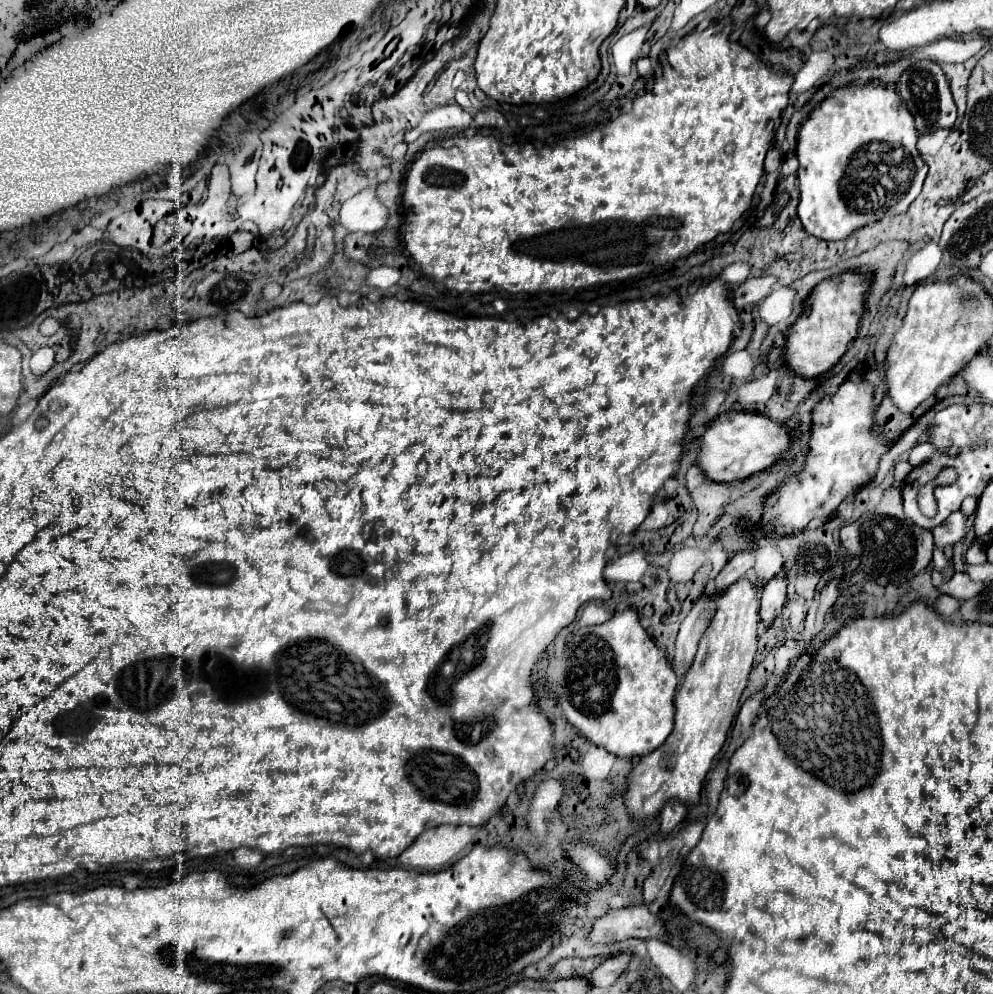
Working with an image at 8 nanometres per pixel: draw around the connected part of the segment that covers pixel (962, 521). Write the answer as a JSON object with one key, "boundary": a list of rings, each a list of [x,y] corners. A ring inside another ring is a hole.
{"boundary":[[[962,511],[952,513],[942,525],[938,525],[932,533],[934,533],[934,545],[944,549],[946,545],[954,545],[956,541],[960,541],[966,535],[966,527],[968,527],[968,519]]]}

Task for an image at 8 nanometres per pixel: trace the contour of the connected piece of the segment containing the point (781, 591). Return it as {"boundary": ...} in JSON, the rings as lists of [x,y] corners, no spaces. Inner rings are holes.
{"boundary":[[[780,571],[776,577],[772,577],[764,587],[762,587],[762,597],[760,597],[760,617],[766,625],[772,625],[774,617],[780,613],[784,601],[786,601],[786,573]]]}

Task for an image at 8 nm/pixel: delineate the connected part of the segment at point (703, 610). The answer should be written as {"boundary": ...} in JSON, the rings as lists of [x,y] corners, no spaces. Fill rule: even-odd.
{"boundary":[[[702,597],[682,621],[678,637],[676,637],[676,645],[674,645],[674,659],[672,659],[674,669],[678,669],[682,663],[690,667],[692,657],[696,655],[700,633],[704,633],[704,621],[712,617],[712,609],[714,609],[712,601],[708,597]]]}

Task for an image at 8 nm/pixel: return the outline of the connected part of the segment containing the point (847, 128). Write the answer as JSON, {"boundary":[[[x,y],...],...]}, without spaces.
{"boundary":[[[880,81],[836,89],[836,93],[826,97],[798,129],[798,215],[804,229],[818,239],[838,241],[846,239],[852,231],[868,225],[870,221],[878,221],[892,205],[902,199],[906,211],[908,205],[918,197],[928,173],[928,165],[916,149],[916,141],[918,131],[914,127],[914,117],[894,89],[884,87]]]}

